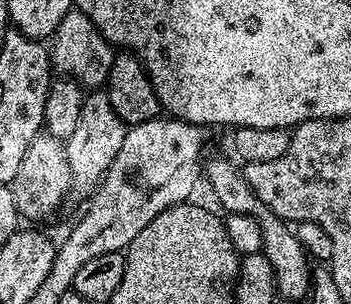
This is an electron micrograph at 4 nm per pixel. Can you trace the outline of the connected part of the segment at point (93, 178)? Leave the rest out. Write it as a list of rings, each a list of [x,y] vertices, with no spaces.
[[[94,89],[82,100],[80,121],[70,139],[65,140],[66,164],[70,170],[73,190],[93,192],[106,171],[116,161],[116,153],[120,153],[120,145],[124,145],[124,137],[128,124],[116,117],[116,109],[112,109],[112,101],[106,96],[105,90]]]

